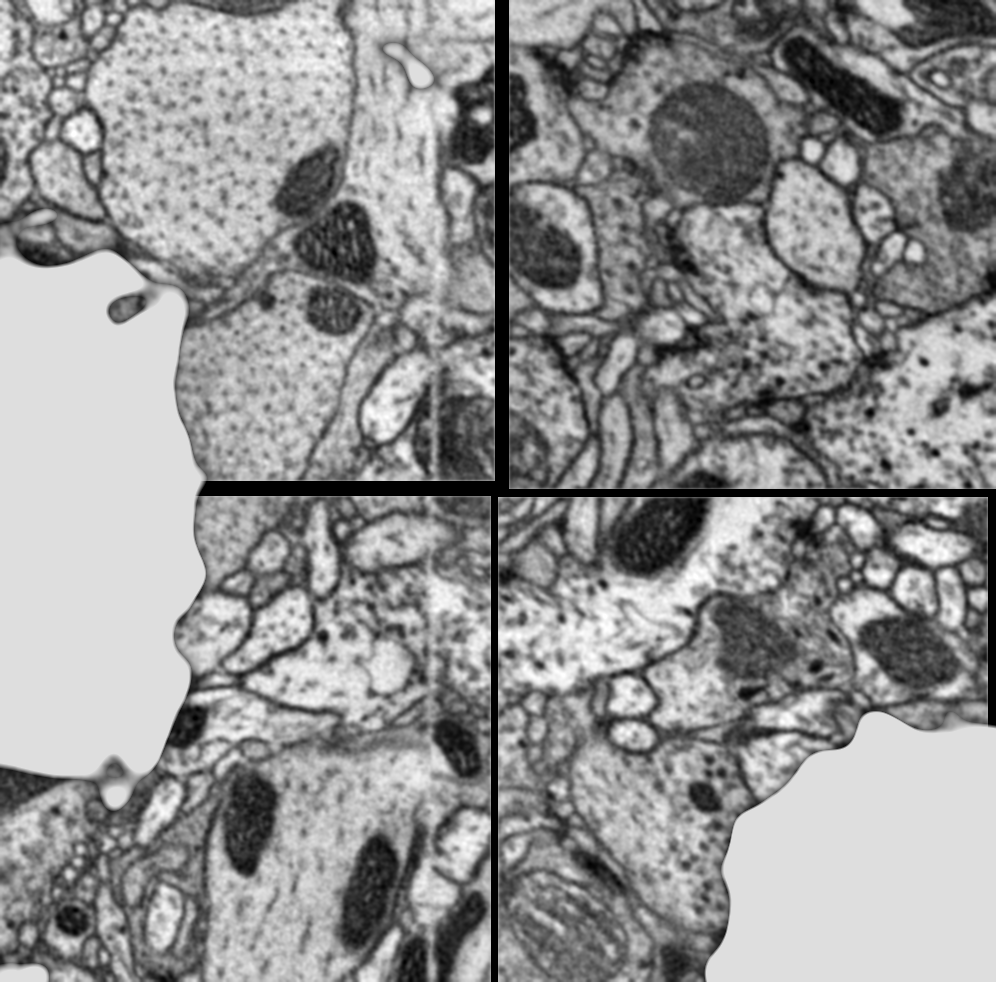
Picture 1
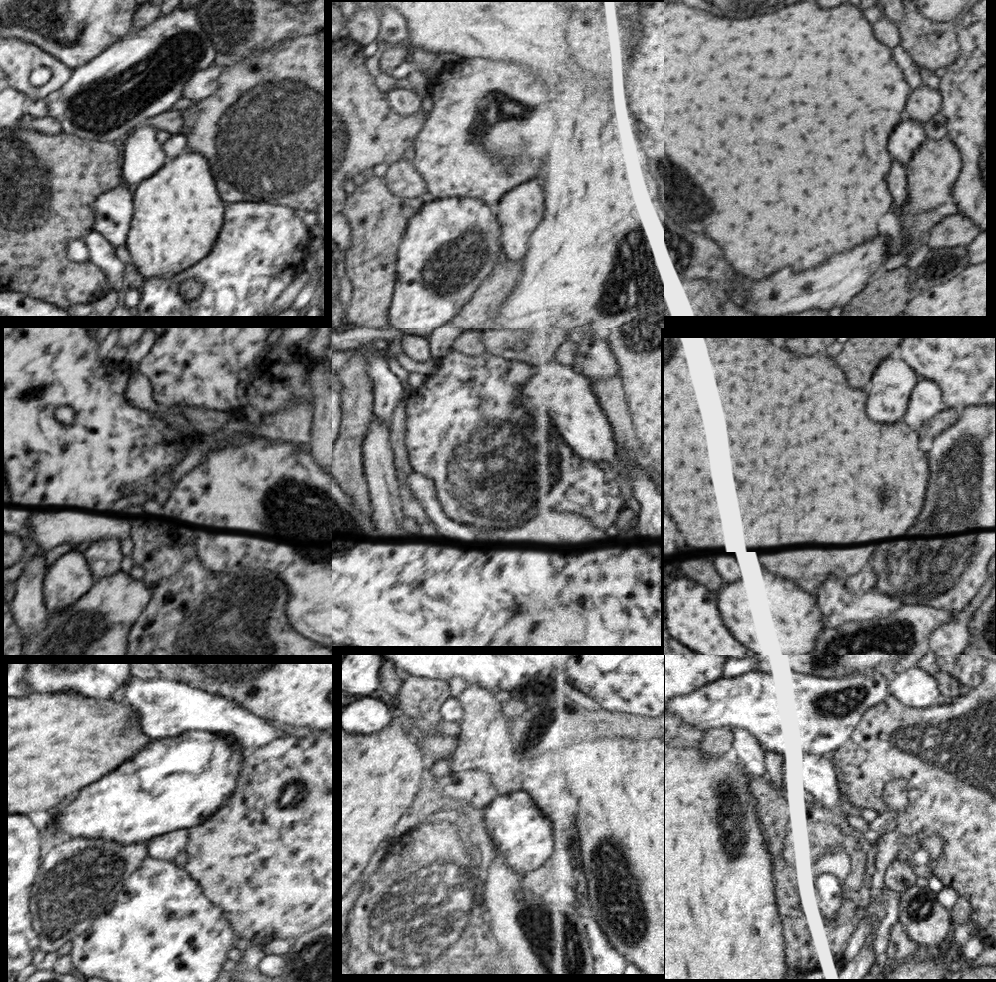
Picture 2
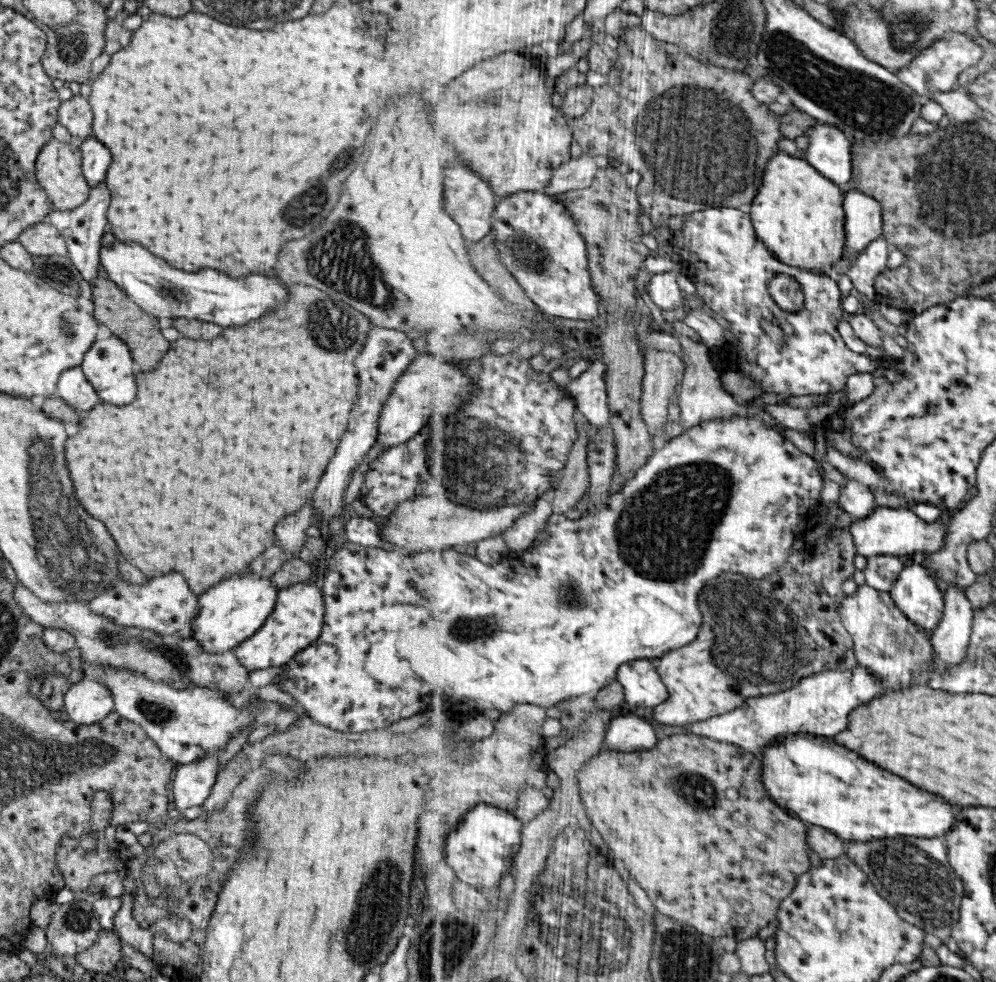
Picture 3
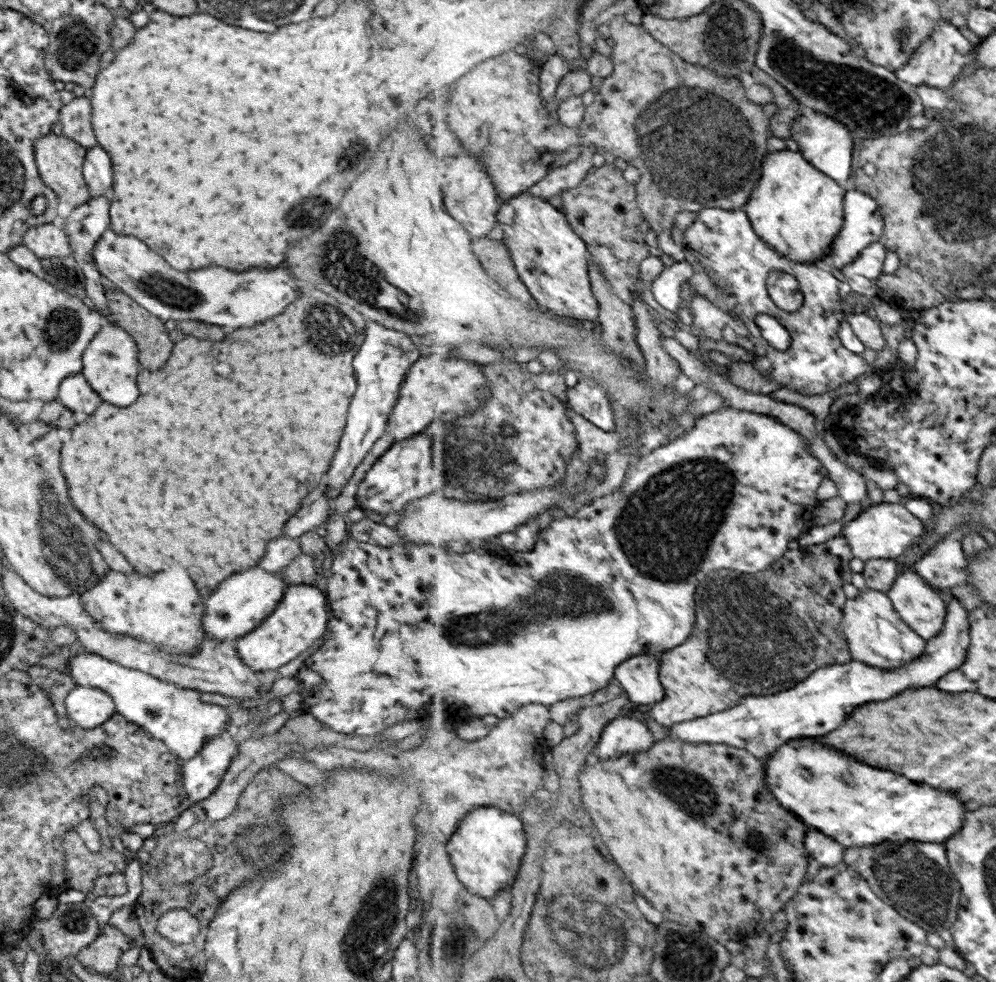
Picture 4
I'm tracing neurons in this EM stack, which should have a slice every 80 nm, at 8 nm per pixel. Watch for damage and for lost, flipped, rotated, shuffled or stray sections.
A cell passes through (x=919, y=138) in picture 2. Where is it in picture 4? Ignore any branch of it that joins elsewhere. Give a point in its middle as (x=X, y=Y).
(x=97, y=168)

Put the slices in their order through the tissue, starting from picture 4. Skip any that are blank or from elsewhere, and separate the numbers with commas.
4, 3, 2, 1

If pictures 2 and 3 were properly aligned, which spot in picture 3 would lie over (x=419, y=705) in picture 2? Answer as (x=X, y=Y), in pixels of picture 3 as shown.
(x=581, y=720)

